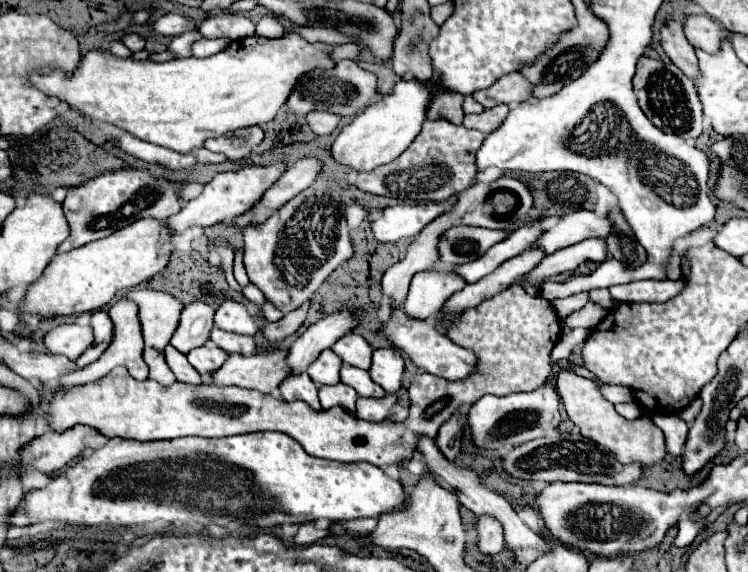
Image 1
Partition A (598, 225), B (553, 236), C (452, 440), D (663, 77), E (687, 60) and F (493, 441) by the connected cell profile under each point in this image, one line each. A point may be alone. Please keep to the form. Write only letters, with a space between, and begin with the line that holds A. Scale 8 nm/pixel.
A B
C
D
E
F

